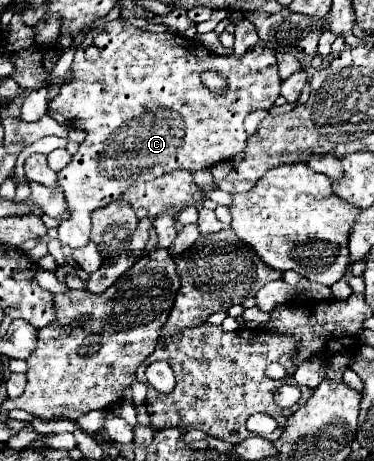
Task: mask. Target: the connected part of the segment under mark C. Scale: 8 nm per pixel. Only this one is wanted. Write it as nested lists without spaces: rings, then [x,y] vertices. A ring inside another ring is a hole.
[[[116,19],[116,21],[108,21],[108,23],[102,23],[98,27],[94,27],[86,39],[82,41],[82,45],[76,49],[76,55],[74,55],[74,63],[72,63],[72,71],[74,71],[74,79],[72,81],[66,81],[60,89],[60,95],[48,105],[48,115],[56,121],[74,121],[74,127],[76,129],[84,129],[86,131],[86,141],[80,143],[78,151],[74,153],[72,161],[68,167],[64,167],[60,173],[58,173],[58,185],[62,187],[62,191],[66,193],[66,203],[68,203],[68,209],[72,213],[70,219],[64,219],[58,227],[58,239],[62,241],[62,245],[66,247],[72,247],[72,249],[78,249],[78,247],[84,247],[88,245],[90,241],[90,213],[98,207],[104,207],[108,205],[110,201],[118,199],[128,187],[130,183],[134,181],[152,181],[160,175],[166,175],[170,171],[176,171],[176,169],[192,169],[192,171],[200,171],[200,169],[210,169],[212,165],[220,163],[220,161],[228,161],[232,159],[234,155],[242,153],[244,147],[246,147],[246,131],[244,131],[244,117],[256,109],[264,109],[264,107],[272,107],[274,101],[278,99],[280,95],[280,77],[278,77],[278,71],[276,71],[276,53],[268,47],[252,47],[252,51],[246,51],[240,59],[236,57],[224,57],[224,55],[214,55],[210,53],[208,49],[204,49],[204,45],[198,41],[198,39],[186,39],[178,33],[150,33],[150,31],[142,31],[122,19]],[[88,47],[98,47],[100,49],[100,55],[96,61],[88,61],[84,57],[84,51]],[[206,69],[214,69],[214,71],[222,71],[222,75],[226,79],[230,79],[230,91],[226,95],[214,95],[210,93],[202,83],[200,83],[200,73],[206,71]]]

